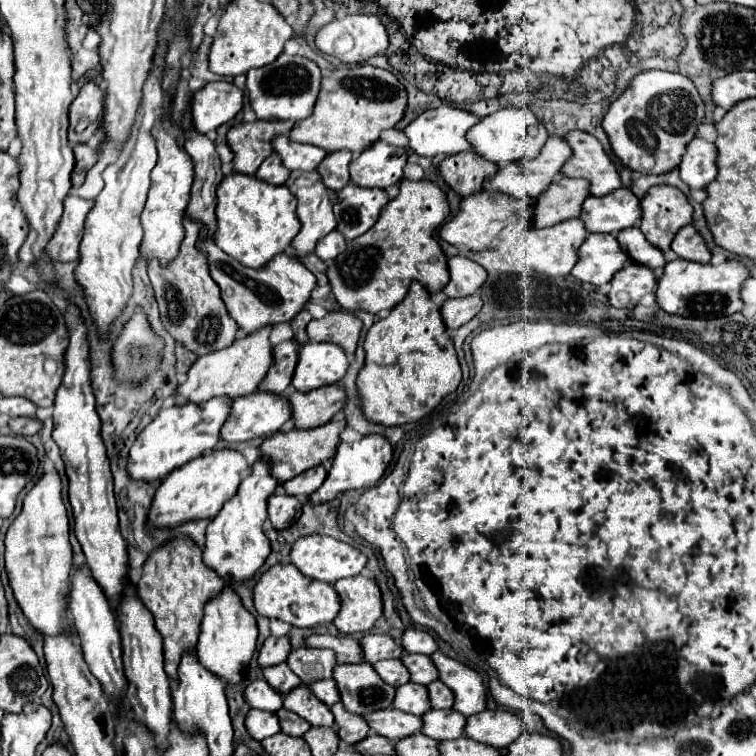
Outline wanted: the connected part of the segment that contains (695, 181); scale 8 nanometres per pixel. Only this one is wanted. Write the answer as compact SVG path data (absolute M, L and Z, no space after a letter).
M694 137L686 145L686 153L678 167L680 179L690 189L704 189L716 177L716 145Z

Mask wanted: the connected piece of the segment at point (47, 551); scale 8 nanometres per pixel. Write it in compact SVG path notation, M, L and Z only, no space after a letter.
M56 469L46 471L40 481L26 493L20 515L6 533L6 571L14 597L44 635L56 635L68 625L68 575L72 571L72 547L68 543L68 515L62 503L62 481Z

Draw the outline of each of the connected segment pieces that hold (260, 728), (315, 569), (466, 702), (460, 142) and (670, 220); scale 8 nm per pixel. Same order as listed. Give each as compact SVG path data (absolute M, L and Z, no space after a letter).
M252 709L246 717L246 727L256 741L262 741L262 739L276 735L280 731L280 721L276 719L276 713Z
M308 535L308 537L298 539L292 545L290 559L292 559L292 565L296 565L306 577L326 581L326 583L336 583L338 579L360 575L360 571L368 563L368 557L362 551L358 551L350 543L344 543L334 537L326 537L326 535Z
M436 651L432 655L434 665L440 671L440 681L446 683L454 691L454 709L462 715L470 717L486 709L486 687L478 671L460 661Z
M438 107L438 109L428 109L422 115L418 115L406 129L406 137L410 139L410 149L418 155L424 157L448 157L460 151L468 151L470 145L466 141L466 131L472 127L472 123L476 123L478 117L462 111L462 109L454 109L454 107Z
M668 185L652 187L642 199L642 233L646 239L668 253L674 235L692 223L692 205L676 189Z

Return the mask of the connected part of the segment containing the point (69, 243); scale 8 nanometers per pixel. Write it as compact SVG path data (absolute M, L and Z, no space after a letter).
M68 195L64 199L62 219L44 249L44 253L52 261L76 261L78 259L78 247L84 235L84 223L92 207L94 207L94 201L88 201L82 197Z

